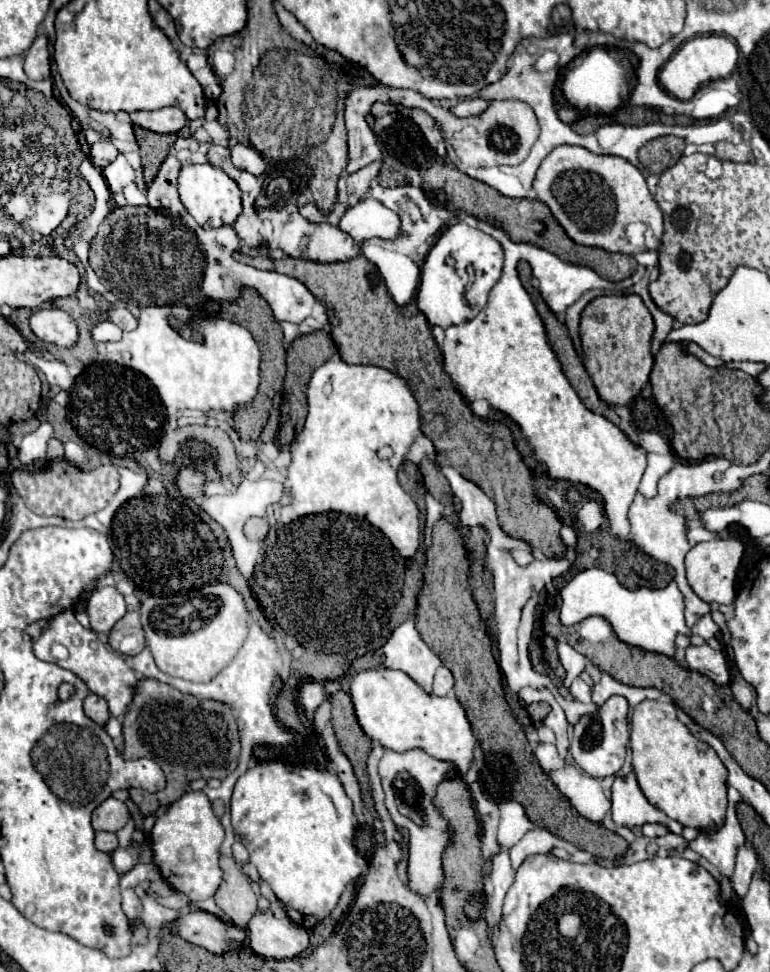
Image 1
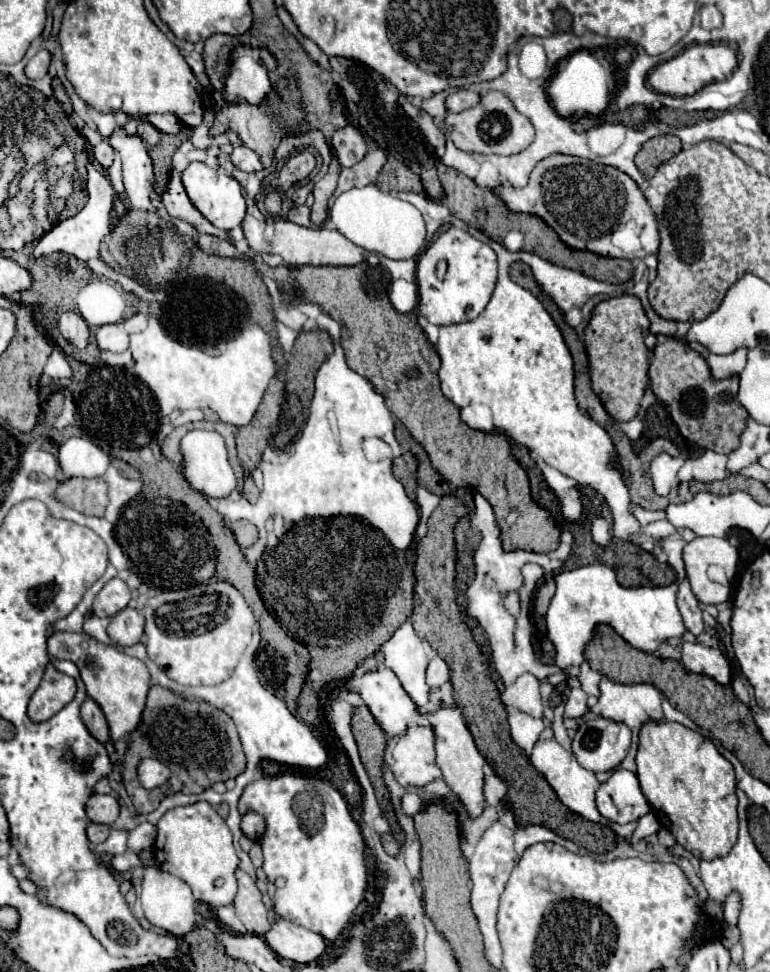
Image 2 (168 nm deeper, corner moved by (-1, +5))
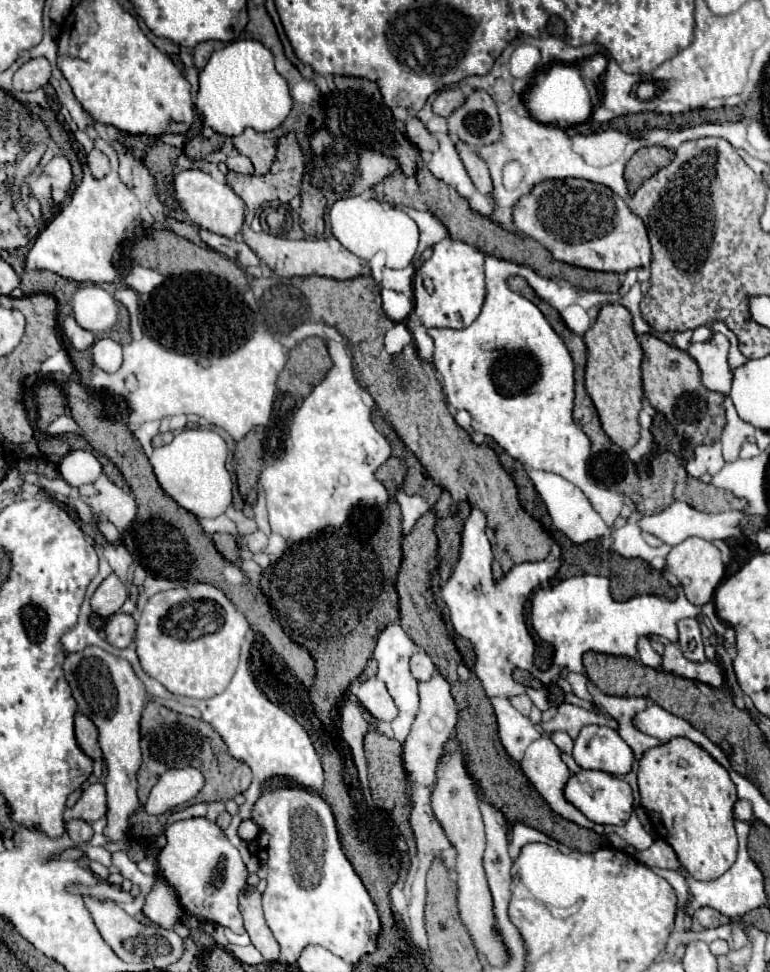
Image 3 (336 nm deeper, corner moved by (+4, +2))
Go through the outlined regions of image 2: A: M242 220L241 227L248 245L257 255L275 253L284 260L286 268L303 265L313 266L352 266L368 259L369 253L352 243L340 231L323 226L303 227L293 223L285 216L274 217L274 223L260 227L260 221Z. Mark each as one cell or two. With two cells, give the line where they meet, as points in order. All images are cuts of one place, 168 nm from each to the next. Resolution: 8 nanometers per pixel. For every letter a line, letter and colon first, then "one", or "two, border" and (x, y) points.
A: one

